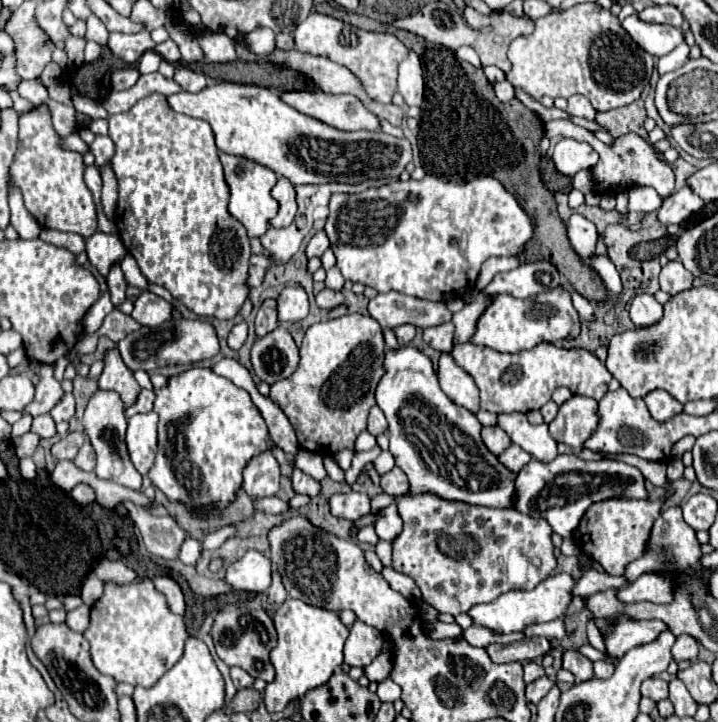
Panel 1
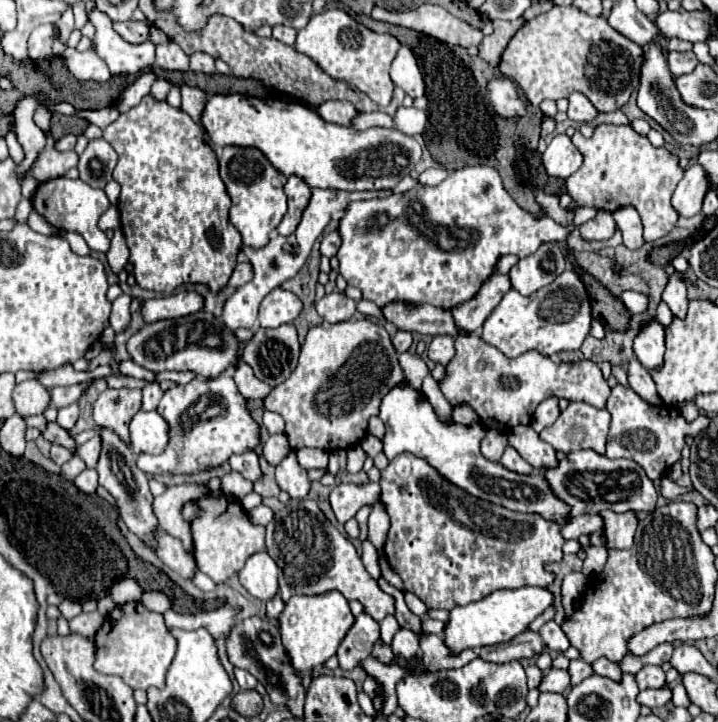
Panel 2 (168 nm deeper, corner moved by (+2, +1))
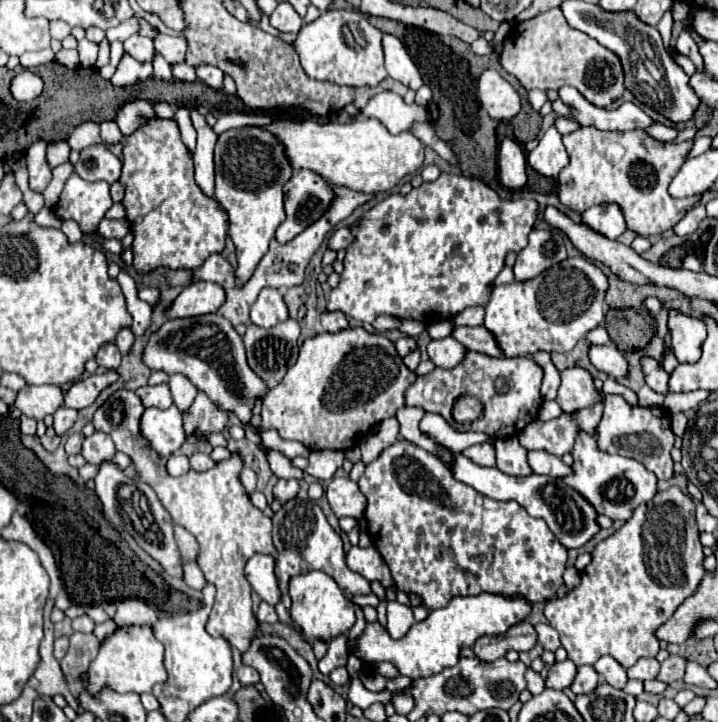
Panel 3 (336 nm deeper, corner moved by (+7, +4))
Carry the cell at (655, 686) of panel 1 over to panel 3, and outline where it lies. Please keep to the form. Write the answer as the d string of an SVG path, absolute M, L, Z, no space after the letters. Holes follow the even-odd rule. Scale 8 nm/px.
M640 658L630 670L628 670L628 678L634 680L652 680L654 674L658 674L660 664L656 658Z

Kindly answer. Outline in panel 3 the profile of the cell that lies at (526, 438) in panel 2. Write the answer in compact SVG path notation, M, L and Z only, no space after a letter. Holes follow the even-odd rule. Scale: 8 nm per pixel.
M542 450L530 452L528 462L536 474L546 474L546 476L554 476L554 478L566 478L572 474L570 466L566 466L560 458L554 458L552 454L546 454Z

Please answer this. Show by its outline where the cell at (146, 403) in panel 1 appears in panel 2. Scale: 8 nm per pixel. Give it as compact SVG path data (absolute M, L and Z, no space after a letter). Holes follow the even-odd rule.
M149 383L143 387L143 411L153 411L157 409L159 399L163 397L163 391L159 389L159 383Z

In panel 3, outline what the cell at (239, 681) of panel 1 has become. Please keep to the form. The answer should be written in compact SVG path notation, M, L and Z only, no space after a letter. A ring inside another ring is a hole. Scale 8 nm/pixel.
M242 666L242 668L238 670L238 678L240 678L242 686L248 686L248 684L256 684L256 682L260 680L258 672L256 672L252 666Z

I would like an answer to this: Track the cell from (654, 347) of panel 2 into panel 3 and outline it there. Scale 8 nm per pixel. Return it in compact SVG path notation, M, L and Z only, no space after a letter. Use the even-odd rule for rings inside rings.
M642 358L644 374L646 374L646 384L658 392L658 394L668 394L668 374L658 366L658 360L652 358Z

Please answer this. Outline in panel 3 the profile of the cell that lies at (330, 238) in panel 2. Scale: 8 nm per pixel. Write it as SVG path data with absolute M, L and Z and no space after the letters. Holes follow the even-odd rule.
M338 228L338 230L332 234L332 238L330 238L330 242L328 242L328 248L332 248L332 250L342 250L342 248L348 248L352 242L354 242L354 234L350 232L350 228Z

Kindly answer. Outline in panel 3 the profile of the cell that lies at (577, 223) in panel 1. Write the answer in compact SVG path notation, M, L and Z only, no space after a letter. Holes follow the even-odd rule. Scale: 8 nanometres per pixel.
M598 204L588 208L582 214L582 222L586 222L592 230L606 234L606 238L616 240L626 230L626 220L618 204Z

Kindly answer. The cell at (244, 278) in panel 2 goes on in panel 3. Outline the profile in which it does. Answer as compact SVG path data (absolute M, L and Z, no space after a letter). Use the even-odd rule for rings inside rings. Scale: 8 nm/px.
M210 254L202 266L192 268L192 282L210 280L224 284L230 278L230 274L234 274L234 268L226 262L226 258L222 258L220 254Z

